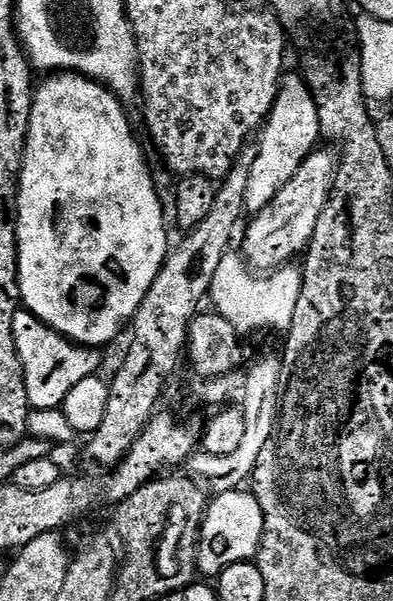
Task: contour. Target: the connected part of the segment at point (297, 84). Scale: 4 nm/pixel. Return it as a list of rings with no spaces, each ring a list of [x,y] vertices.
[[[288,72],[281,77],[280,91],[272,109],[270,121],[263,127],[263,134],[264,142],[262,141],[260,146],[260,160],[248,185],[248,197],[246,199],[247,209],[252,212],[266,208],[274,200],[274,196],[278,195],[279,190],[298,172],[299,166],[303,164],[309,154],[317,149],[318,144],[316,142],[321,141],[318,108],[308,90],[308,83],[304,81],[299,73],[291,74],[291,72]]]

